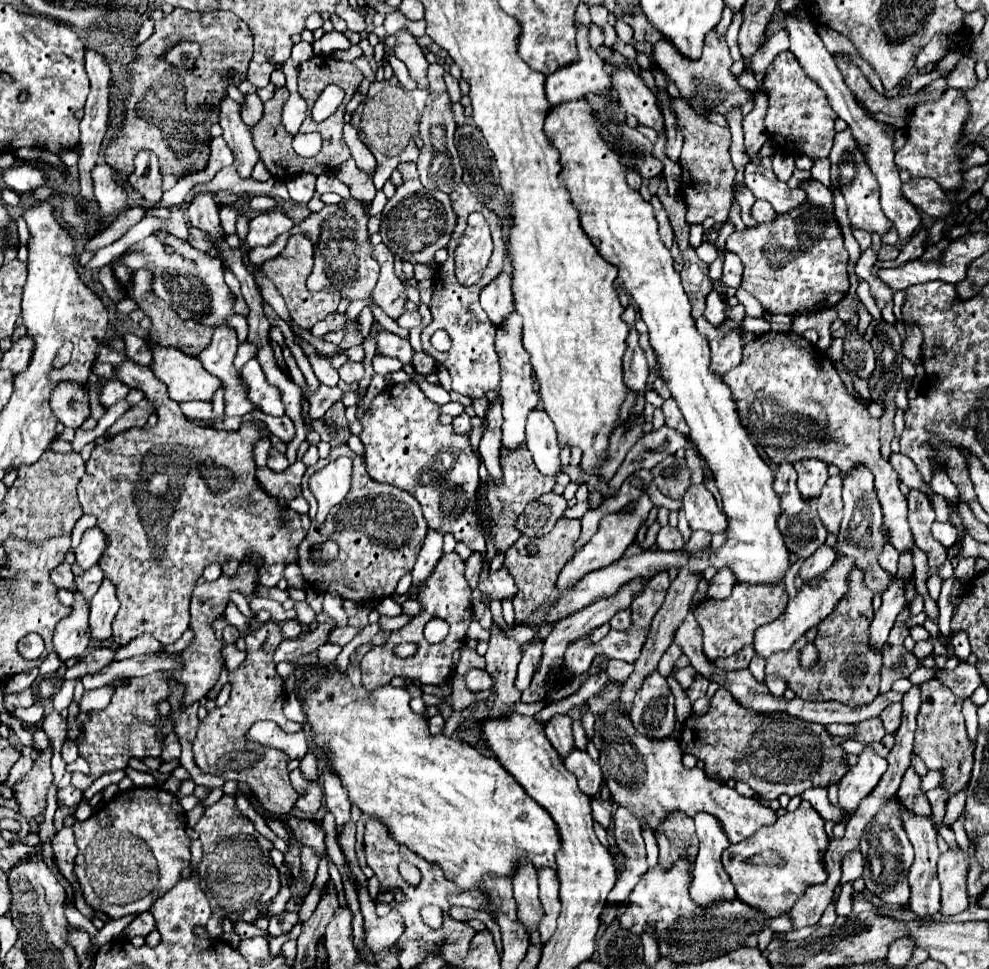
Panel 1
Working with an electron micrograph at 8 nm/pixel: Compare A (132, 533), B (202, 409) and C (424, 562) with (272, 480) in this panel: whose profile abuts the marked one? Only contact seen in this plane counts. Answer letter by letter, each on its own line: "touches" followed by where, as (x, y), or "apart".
A: touches (262, 486)
B: apart
C: apart

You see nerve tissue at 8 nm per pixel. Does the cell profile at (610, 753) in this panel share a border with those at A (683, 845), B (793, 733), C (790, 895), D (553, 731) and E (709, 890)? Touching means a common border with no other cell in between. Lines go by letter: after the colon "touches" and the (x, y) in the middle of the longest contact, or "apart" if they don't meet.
A: touches (671, 814)
B: touches (680, 746)
C: touches (754, 832)
D: apart
E: touches (718, 823)

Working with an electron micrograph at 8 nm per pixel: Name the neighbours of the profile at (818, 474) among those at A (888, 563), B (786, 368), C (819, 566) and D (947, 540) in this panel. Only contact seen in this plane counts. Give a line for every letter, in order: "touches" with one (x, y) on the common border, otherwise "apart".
A: apart
B: touches (811, 458)
C: apart
D: apart

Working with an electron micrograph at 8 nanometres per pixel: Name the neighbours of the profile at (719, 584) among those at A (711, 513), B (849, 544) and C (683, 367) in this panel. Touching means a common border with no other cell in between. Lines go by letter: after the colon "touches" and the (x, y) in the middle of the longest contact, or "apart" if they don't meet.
A: apart
B: apart
C: touches (730, 571)

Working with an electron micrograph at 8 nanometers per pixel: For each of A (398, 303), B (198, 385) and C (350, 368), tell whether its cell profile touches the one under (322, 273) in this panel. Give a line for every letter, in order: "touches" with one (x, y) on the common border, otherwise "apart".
A: touches (379, 270)
B: apart
C: apart

